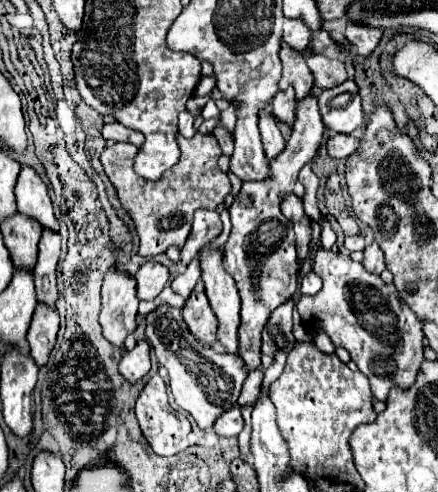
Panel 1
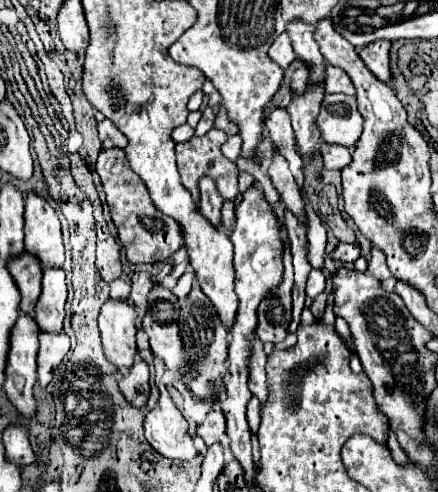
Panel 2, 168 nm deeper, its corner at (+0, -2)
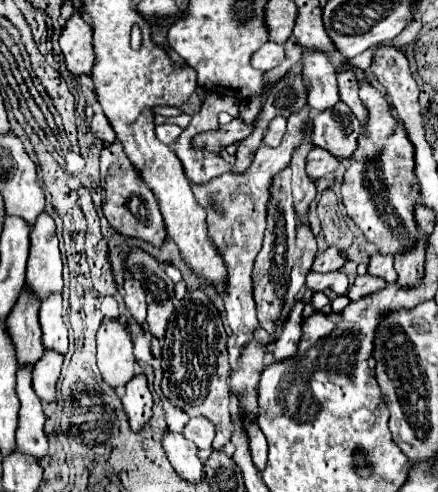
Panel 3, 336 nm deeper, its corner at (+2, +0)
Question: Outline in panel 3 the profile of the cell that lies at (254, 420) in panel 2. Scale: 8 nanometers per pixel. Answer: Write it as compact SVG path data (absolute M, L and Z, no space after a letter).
M246 424L246 432L248 432L248 438L250 438L252 462L258 468L258 472L262 472L266 468L266 460L268 460L268 444L266 444L266 438L264 438L262 430L258 428L258 424Z

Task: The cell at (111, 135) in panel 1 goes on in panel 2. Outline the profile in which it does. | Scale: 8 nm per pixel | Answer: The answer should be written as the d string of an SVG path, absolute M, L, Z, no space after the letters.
M102 120L100 124L98 124L98 132L100 132L100 140L102 142L112 142L114 146L118 146L118 148L126 148L126 142L128 142L128 138L110 122L110 120Z

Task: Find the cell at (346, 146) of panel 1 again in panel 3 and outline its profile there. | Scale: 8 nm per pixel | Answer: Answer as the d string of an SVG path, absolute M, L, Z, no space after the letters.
M312 148L306 158L306 172L312 180L318 180L326 176L328 172L334 172L338 168L338 160L332 158L330 152L324 152L322 148Z

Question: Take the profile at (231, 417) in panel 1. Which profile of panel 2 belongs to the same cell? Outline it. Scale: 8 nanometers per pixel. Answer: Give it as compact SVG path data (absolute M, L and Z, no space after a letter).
M218 404L214 406L214 410L208 412L204 424L198 426L196 434L200 438L204 438L206 444L214 444L214 442L222 442L224 440L224 434L226 434L226 418L224 418L224 414L222 414L222 410L220 410Z

